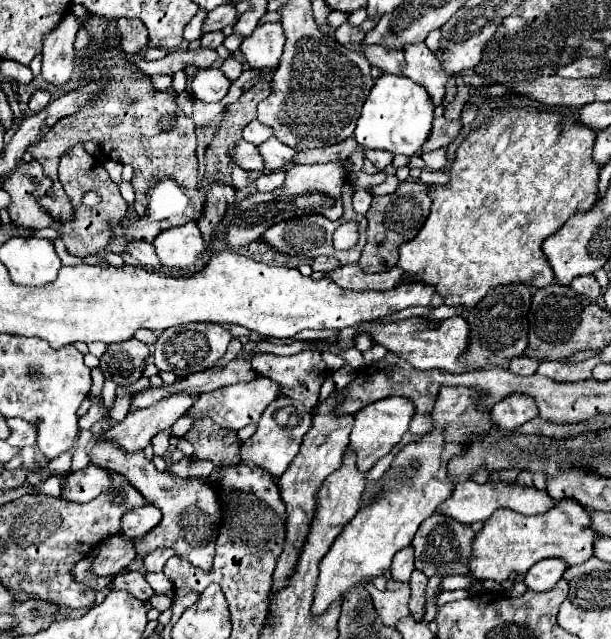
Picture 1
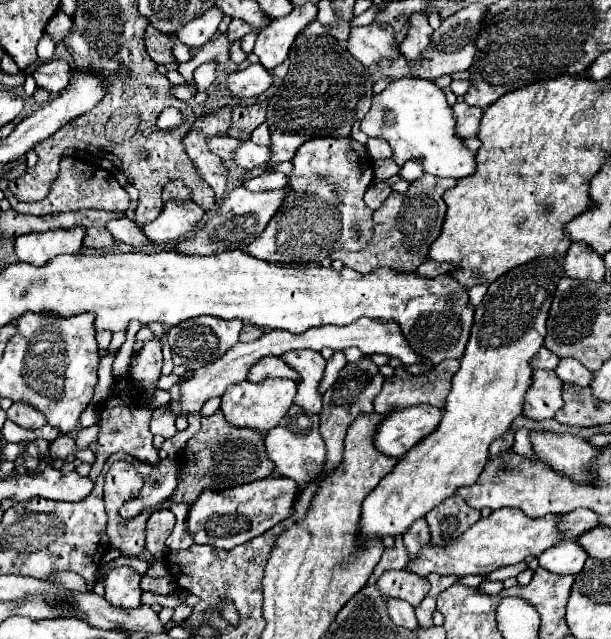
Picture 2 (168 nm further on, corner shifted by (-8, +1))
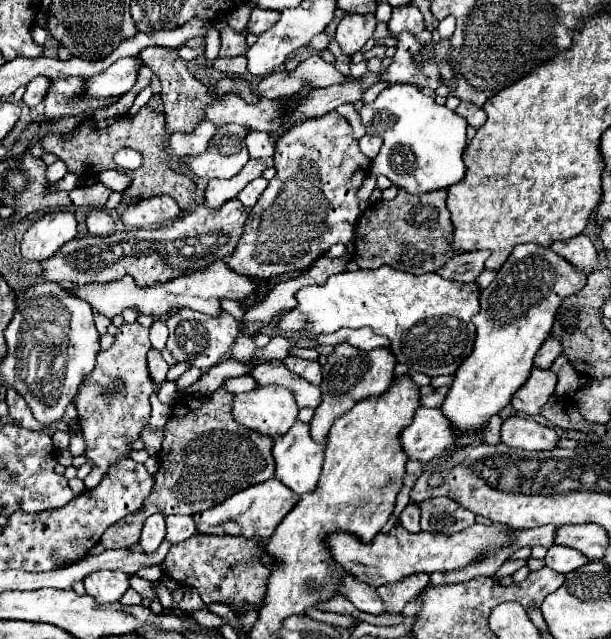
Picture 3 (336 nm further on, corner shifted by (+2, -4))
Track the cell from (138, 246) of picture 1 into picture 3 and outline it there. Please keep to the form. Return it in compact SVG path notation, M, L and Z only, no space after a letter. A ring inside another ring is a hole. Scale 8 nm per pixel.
M93 209L87 217L87 229L91 235L97 235L97 237L105 237L105 235L111 235L115 233L115 221L111 219L111 215L107 215L105 211L101 209Z

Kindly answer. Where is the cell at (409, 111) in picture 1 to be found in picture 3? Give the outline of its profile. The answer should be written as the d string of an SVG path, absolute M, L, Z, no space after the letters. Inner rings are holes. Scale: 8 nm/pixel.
M389 85L385 87L379 97L373 103L367 103L359 109L361 123L369 135L379 135L383 139L383 147L379 155L371 163L373 175L385 175L393 181L397 187L405 187L409 193L427 193L435 189L447 189L455 183L459 183L465 177L465 119L457 117L453 111L449 111L445 105L437 105L433 97L427 97L421 93L419 87L413 85Z

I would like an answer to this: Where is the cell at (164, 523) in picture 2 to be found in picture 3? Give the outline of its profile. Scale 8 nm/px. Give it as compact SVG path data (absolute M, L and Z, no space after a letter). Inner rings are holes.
M155 513L155 515L147 517L143 531L141 531L139 545L141 545L143 553L155 553L163 539L165 539L165 515Z

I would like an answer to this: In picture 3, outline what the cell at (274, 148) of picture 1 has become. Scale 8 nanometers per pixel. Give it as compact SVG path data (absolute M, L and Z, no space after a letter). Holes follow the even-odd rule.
M241 125L221 127L209 143L209 153L201 157L189 157L189 167L195 175L205 179L229 179L243 169L249 161L245 147L245 129Z

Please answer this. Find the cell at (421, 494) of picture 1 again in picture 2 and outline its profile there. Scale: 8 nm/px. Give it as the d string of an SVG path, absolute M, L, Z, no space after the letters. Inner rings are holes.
M541 256L539 260L531 260L523 266L505 272L489 286L483 302L475 308L471 338L461 358L461 370L453 378L451 394L447 398L441 424L433 434L429 434L415 448L411 448L395 464L395 468L379 482L379 486L365 498L363 514L361 514L361 542L383 538L387 534L391 536L405 534L415 520L425 518L427 512L431 512L445 498L455 494L459 486L469 486L477 482L483 464L489 458L489 444L501 434L505 434L511 422L523 412L523 398L533 380L531 358L543 346L551 300L555 296L555 288L563 274L565 272L561 260L545 260Z

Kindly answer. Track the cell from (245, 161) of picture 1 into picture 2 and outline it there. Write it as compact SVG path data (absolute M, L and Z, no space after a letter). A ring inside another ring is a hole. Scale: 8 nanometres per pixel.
M213 136L209 142L209 150L217 154L221 160L229 162L233 158L233 150L239 146L241 140L231 138L231 136Z

